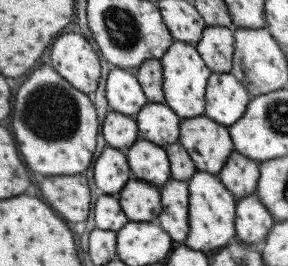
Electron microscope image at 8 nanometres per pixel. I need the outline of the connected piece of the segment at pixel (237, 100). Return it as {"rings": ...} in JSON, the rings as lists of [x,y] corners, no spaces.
{"rings":[[[211,72],[206,81],[204,98],[203,116],[228,128],[243,116],[252,97],[232,74]]]}

